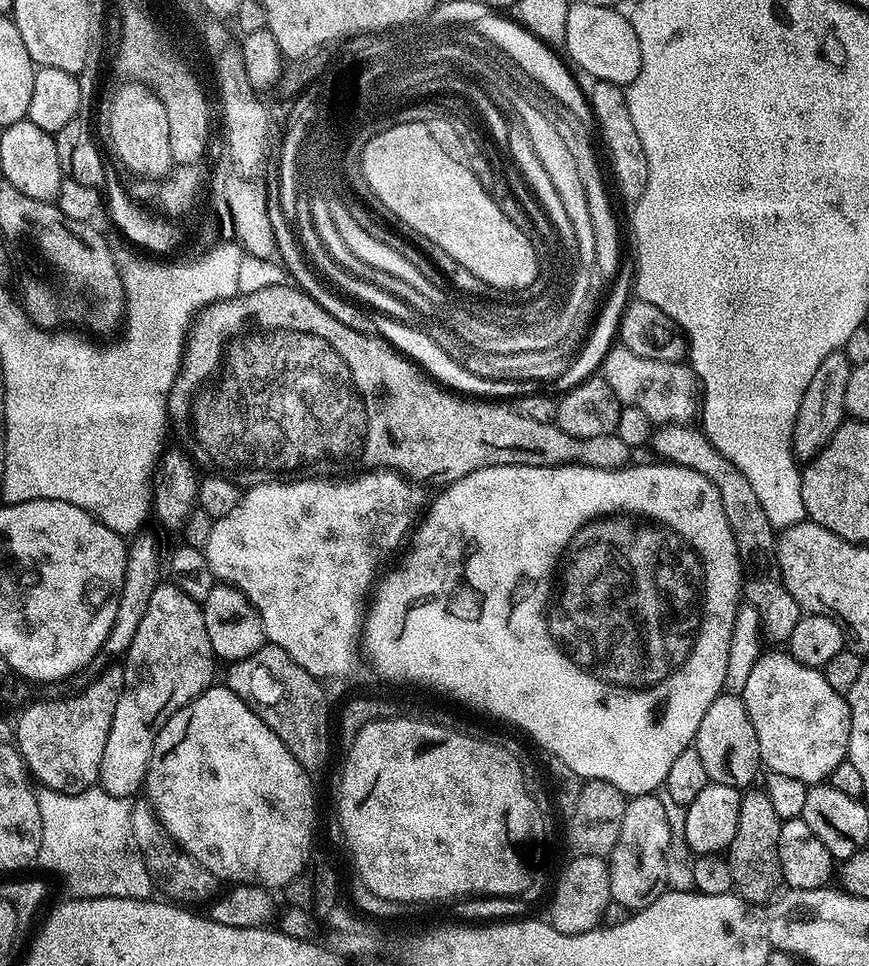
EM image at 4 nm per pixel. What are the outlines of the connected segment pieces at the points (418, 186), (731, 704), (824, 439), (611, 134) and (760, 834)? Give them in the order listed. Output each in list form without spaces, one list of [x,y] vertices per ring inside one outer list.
[[[414,121],[393,123],[386,134],[375,141],[374,146],[370,146],[366,166],[369,169],[369,181],[376,188],[380,204],[388,207],[401,220],[404,228],[412,228],[418,234],[430,238],[434,246],[450,254],[450,258],[462,262],[462,266],[466,266],[470,274],[482,278],[489,289],[505,288],[508,292],[515,288],[526,290],[539,276],[542,260],[536,257],[537,245],[506,218],[499,203],[495,199],[492,201],[493,193],[484,189],[478,178],[466,170],[466,166],[434,150],[434,138],[427,124]]]
[[[722,694],[710,702],[710,710],[706,710],[698,726],[694,747],[702,757],[702,766],[706,766],[711,783],[741,790],[755,785],[752,783],[756,780],[756,771],[762,768],[758,734],[754,734],[754,722],[750,722],[750,714],[746,714],[746,706],[740,696]]]
[[[841,350],[829,354],[819,364],[814,378],[810,378],[810,386],[806,386],[806,394],[802,394],[802,406],[798,406],[798,418],[792,431],[792,454],[797,461],[813,460],[830,442],[830,438],[839,430],[841,424],[845,423],[846,382],[850,382],[853,367],[847,354]]]
[[[577,71],[575,78],[582,94],[588,99],[588,107],[592,109],[592,120],[600,127],[600,136],[608,147],[608,160],[612,163],[612,172],[616,175],[616,184],[620,187],[621,194],[629,202],[639,200],[640,195],[646,190],[648,177],[646,150],[642,150],[642,138],[638,138],[638,130],[634,130],[625,89],[614,82],[596,78],[589,72]]]
[[[748,790],[741,795],[738,830],[726,850],[726,859],[736,895],[750,904],[767,904],[781,887],[784,879],[782,862],[778,858],[778,834],[781,823],[778,814],[774,814],[770,798],[763,790]]]

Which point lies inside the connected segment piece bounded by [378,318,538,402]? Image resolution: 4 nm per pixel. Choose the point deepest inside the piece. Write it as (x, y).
(419, 348)

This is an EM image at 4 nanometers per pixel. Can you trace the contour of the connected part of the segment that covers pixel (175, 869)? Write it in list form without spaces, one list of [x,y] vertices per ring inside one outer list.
[[[140,798],[133,803],[130,830],[134,830],[136,848],[140,851],[140,858],[146,866],[153,885],[159,891],[161,888],[168,895],[165,897],[169,901],[179,902],[184,906],[196,906],[192,904],[205,903],[207,905],[217,899],[222,888],[221,881],[217,880],[214,874],[210,874],[206,866],[190,858],[176,845],[174,838],[162,826],[162,822],[156,816],[156,811],[152,809],[147,799]]]

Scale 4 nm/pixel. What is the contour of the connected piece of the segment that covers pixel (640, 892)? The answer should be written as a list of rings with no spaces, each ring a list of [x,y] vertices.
[[[655,794],[633,795],[626,806],[626,814],[622,814],[622,834],[618,834],[612,855],[607,857],[613,900],[622,902],[629,910],[639,910],[650,906],[650,902],[665,892],[666,852],[670,838],[670,825],[659,798]]]

